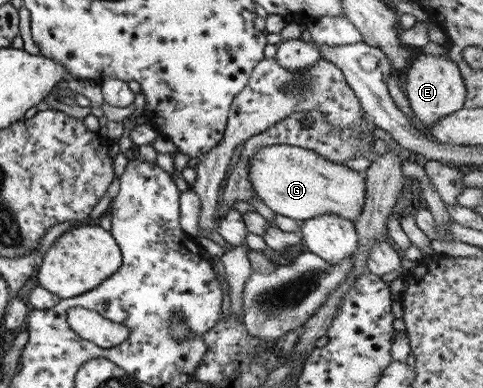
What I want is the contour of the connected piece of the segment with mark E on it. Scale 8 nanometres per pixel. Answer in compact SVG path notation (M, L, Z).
M421 53L410 62L406 70L403 101L409 112L415 118L420 130L424 133L430 130L430 125L446 116L463 109L465 100L465 86L459 68L447 55L429 55Z

